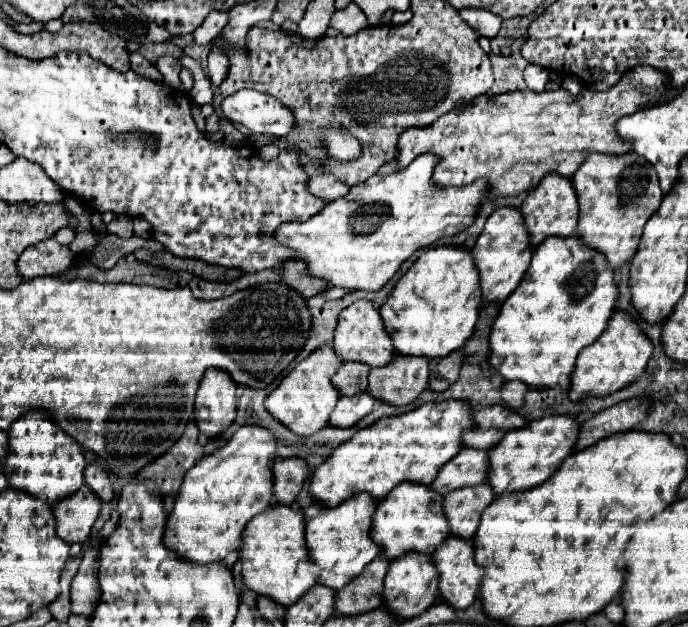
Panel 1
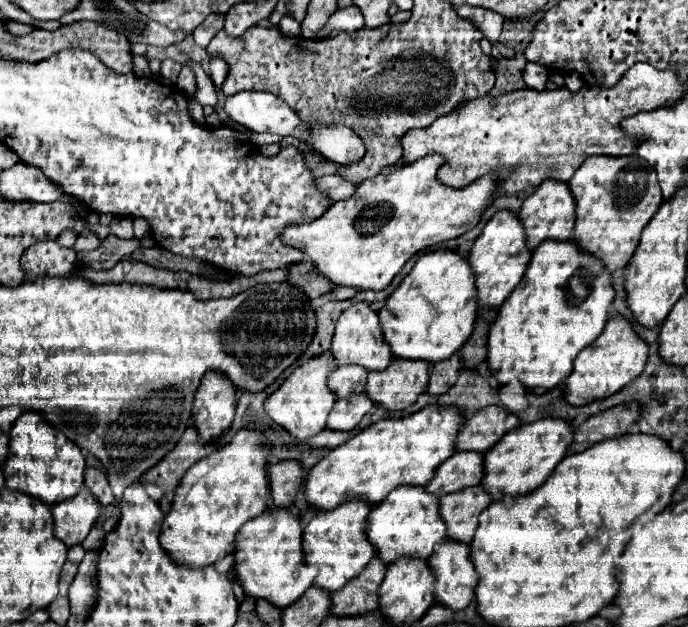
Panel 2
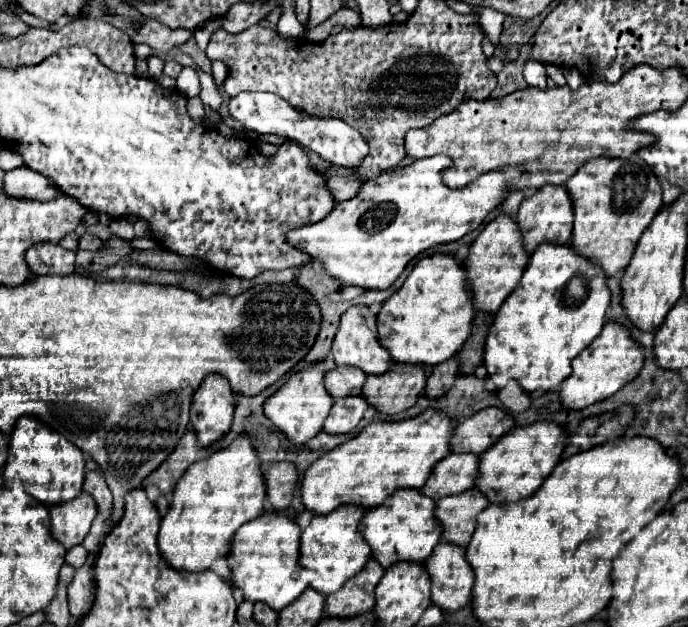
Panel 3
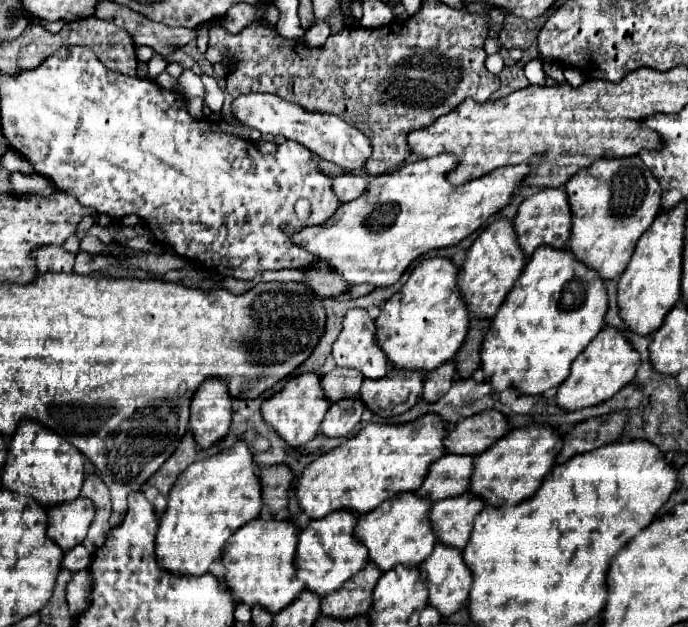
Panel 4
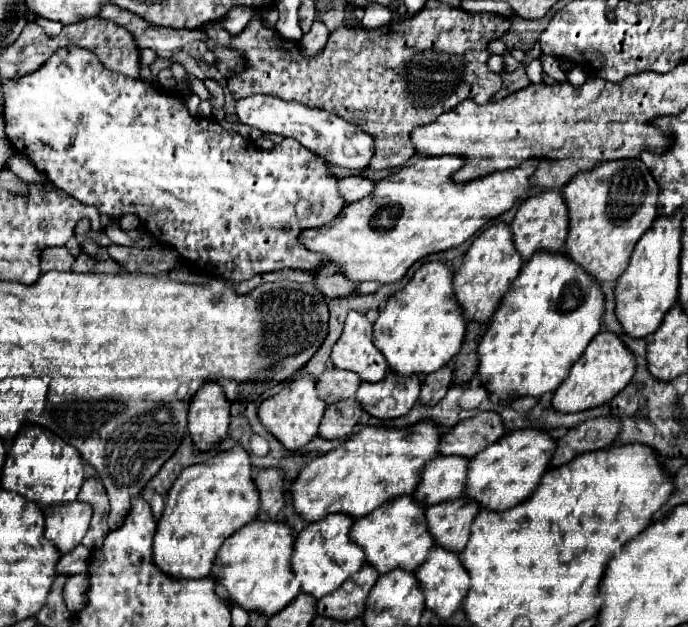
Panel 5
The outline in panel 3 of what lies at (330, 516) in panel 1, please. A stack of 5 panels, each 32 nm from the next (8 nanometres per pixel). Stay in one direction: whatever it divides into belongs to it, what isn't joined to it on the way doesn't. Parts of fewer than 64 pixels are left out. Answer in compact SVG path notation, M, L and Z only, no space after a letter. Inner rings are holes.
M344 504L332 510L330 514L314 516L312 522L304 528L302 540L300 540L300 552L302 552L300 564L310 572L304 572L302 578L308 578L310 586L316 588L318 592L324 592L324 594L336 592L338 588L344 586L346 580L356 576L372 558L372 548L366 544L360 532L360 524L366 512L368 510L356 504Z

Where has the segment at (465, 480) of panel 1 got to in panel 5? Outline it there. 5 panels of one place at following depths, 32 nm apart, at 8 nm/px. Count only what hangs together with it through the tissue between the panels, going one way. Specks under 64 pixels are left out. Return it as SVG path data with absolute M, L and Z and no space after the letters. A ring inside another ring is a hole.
M438 456L432 460L420 478L420 488L416 488L416 500L432 506L436 502L460 498L466 488L470 460L464 456Z

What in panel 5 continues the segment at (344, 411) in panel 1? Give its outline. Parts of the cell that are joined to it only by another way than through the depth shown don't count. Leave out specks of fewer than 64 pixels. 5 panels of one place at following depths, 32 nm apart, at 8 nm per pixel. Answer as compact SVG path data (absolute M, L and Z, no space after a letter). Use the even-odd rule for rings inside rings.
M356 404L356 412L350 418L344 418L342 412L338 410L338 406L328 406L326 414L320 422L320 436L334 440L334 438L346 438L352 434L354 426L360 422L362 416L362 408L360 404Z

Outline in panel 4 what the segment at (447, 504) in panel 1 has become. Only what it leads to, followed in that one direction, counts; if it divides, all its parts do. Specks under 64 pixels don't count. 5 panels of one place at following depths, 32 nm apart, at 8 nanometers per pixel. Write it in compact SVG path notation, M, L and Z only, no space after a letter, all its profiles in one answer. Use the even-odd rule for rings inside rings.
M464 492L454 498L444 498L432 506L432 524L440 528L440 542L456 548L464 548L470 540L474 518L486 506L480 496Z

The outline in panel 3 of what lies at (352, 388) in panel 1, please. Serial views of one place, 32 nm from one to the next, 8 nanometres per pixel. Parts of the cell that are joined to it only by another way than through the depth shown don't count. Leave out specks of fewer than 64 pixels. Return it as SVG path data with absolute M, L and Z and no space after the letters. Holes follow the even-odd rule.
M342 366L328 372L326 388L334 398L344 398L344 396L360 394L364 382L366 382L366 374L360 368Z

